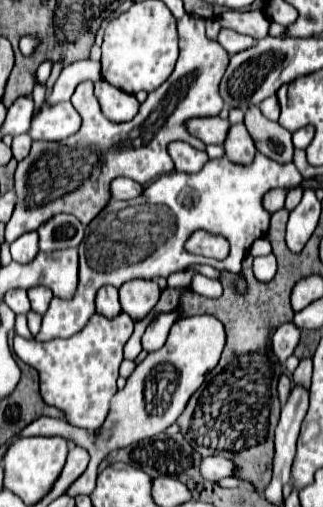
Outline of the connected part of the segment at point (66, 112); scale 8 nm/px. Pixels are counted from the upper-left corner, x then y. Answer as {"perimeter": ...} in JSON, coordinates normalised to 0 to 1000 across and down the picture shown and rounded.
{"perimeter":[[[115,156],[102,172],[102,199],[108,199],[108,215],[115,219],[127,215],[127,219],[102,227],[96,235],[96,254],[90,254],[96,274],[189,278],[226,266],[251,250],[251,231],[238,227],[238,219],[226,215],[214,199],[170,203],[170,207],[152,207],[152,203],[133,207],[139,172]]]}

